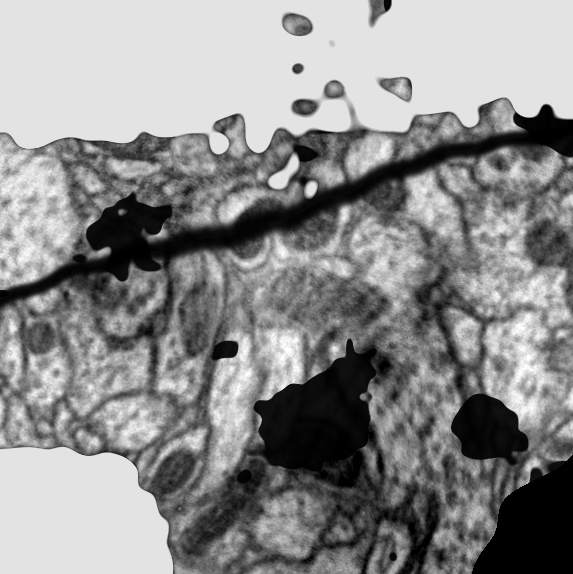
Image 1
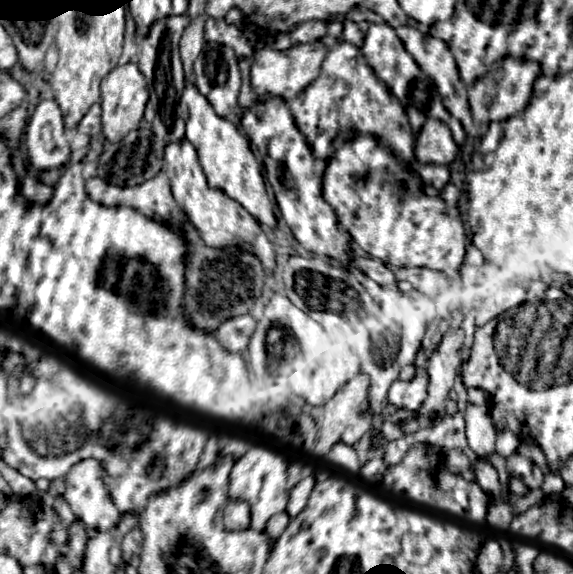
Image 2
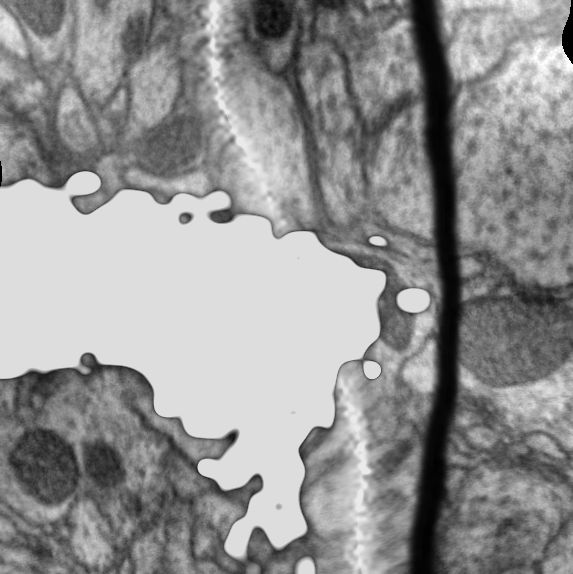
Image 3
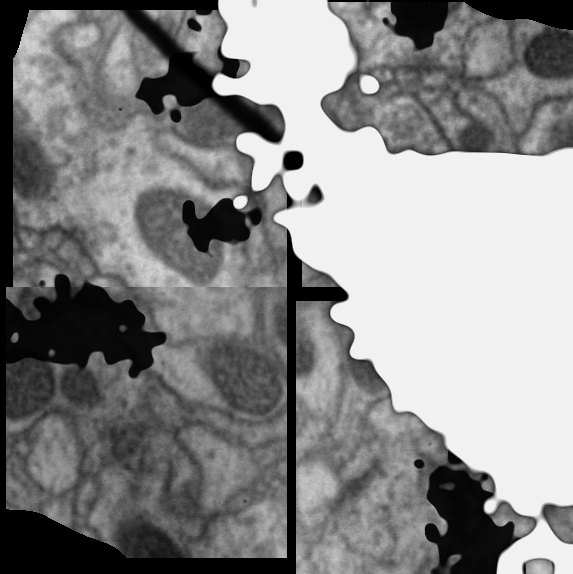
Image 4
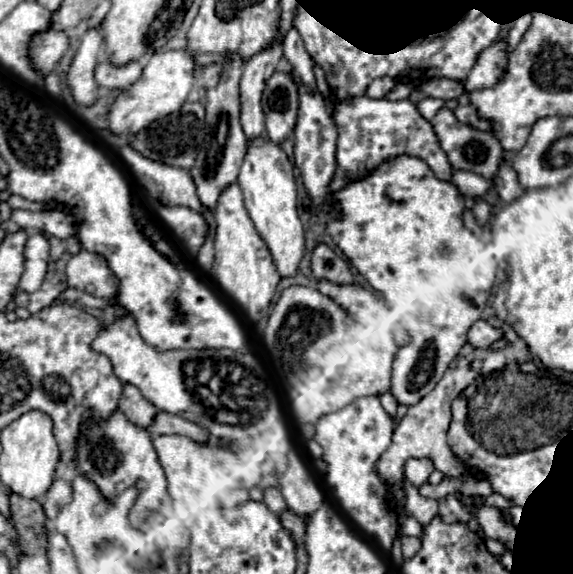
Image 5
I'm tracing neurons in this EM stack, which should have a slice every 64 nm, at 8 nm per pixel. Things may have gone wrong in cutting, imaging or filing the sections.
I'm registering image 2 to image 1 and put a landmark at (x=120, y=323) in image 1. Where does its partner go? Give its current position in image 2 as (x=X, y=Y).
(x=356, y=156)

